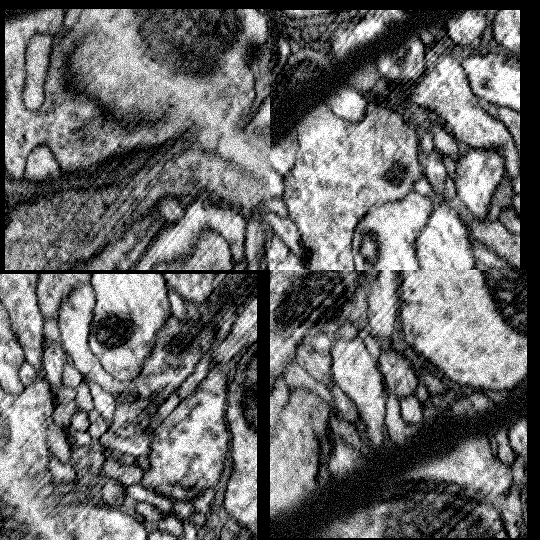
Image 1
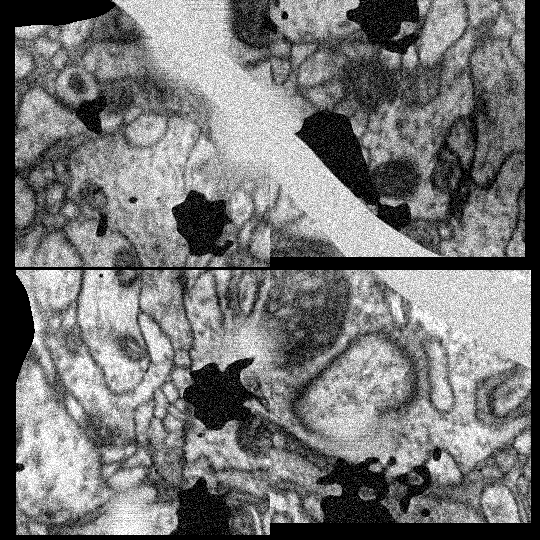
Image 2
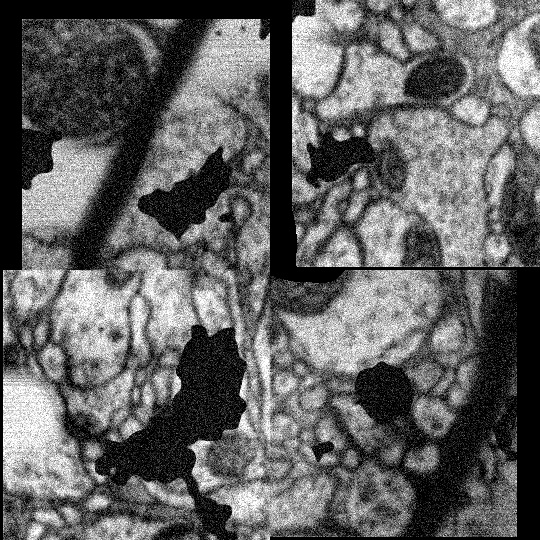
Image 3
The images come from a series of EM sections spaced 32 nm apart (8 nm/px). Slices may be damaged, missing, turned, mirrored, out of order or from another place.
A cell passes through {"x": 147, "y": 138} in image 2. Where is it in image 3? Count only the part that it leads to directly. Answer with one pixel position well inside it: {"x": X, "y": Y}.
{"x": 471, "y": 109}

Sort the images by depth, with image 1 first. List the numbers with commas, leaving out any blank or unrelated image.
1, 2, 3

